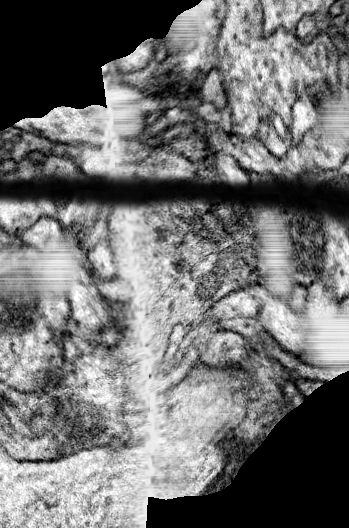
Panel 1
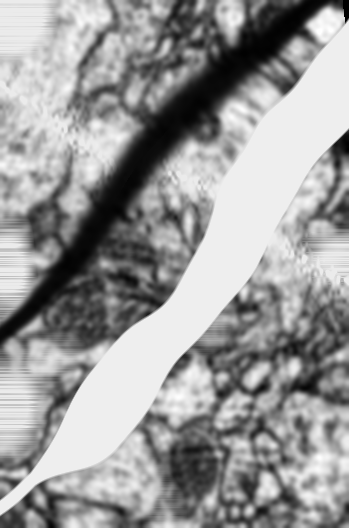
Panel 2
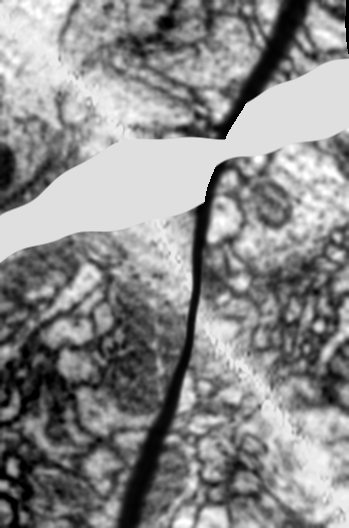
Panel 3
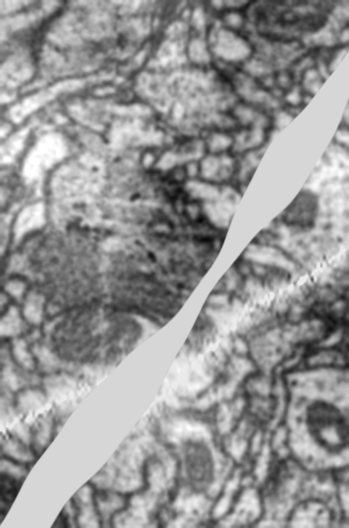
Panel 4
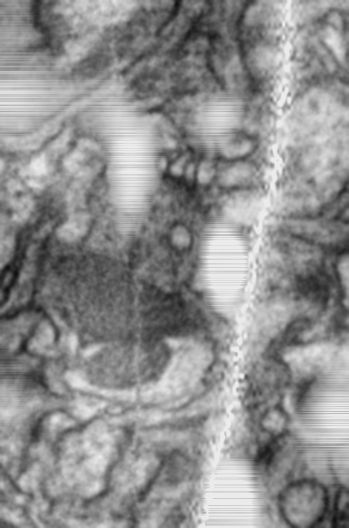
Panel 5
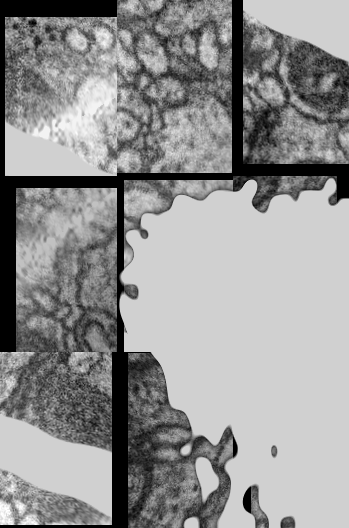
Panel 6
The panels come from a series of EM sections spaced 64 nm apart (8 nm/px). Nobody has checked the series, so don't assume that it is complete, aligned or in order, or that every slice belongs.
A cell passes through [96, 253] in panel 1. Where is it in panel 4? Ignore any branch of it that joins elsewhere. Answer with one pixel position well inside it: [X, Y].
[218, 206]

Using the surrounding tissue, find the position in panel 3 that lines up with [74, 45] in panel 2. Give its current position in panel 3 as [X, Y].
[56, 11]

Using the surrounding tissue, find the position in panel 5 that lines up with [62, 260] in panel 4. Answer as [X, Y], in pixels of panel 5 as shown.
[101, 289]

